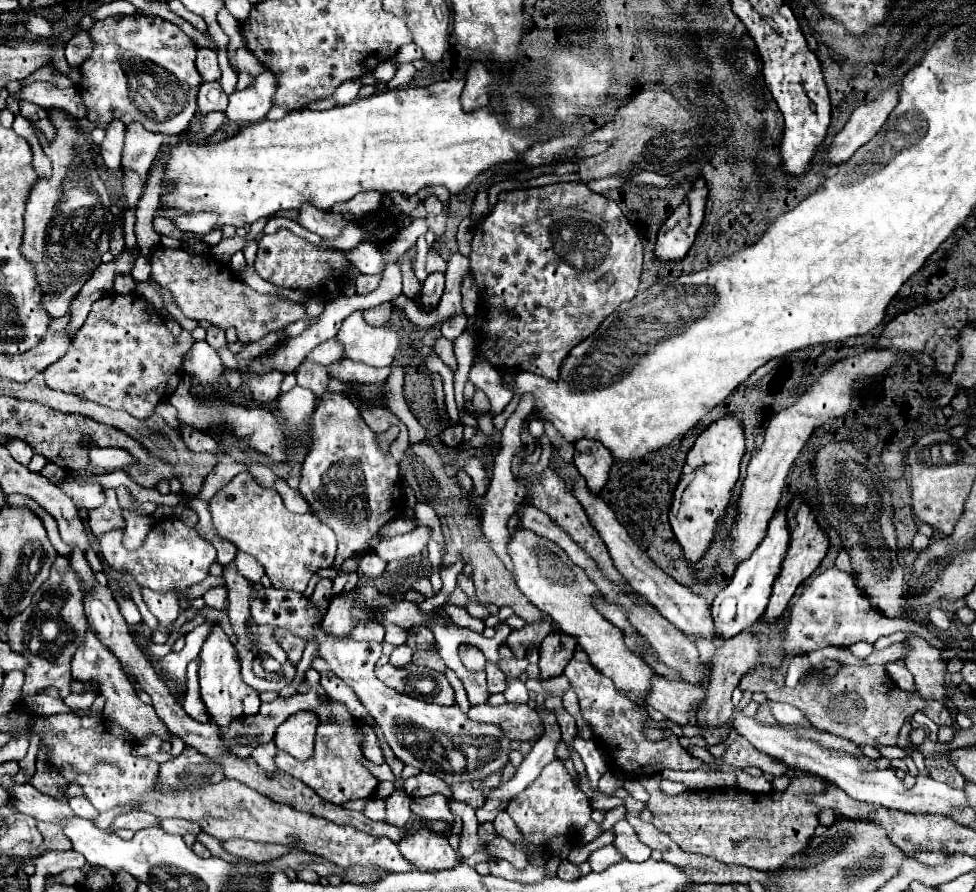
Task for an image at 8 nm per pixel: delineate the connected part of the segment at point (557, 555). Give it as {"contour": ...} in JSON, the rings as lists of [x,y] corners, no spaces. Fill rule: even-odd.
{"contour":[[[516,527],[510,533],[508,539],[508,555],[514,563],[514,581],[520,587],[522,595],[530,599],[540,611],[552,617],[554,623],[558,623],[560,631],[568,633],[570,637],[576,637],[576,643],[588,653],[592,665],[606,677],[610,677],[618,691],[622,691],[628,699],[632,699],[636,705],[644,705],[644,691],[648,689],[652,669],[626,647],[622,631],[608,623],[590,603],[592,593],[598,591],[598,587],[592,583],[592,579],[570,561],[566,551],[558,547],[554,541],[536,535],[530,529]]]}

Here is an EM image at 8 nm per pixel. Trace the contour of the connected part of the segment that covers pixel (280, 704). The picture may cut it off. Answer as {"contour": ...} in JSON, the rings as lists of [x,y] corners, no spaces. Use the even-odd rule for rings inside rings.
{"contour":[[[310,669],[306,673],[306,683],[308,683],[308,693],[296,693],[288,699],[276,699],[276,701],[270,701],[270,703],[262,703],[260,705],[260,711],[258,715],[254,717],[244,717],[240,721],[234,721],[230,725],[228,731],[220,731],[226,747],[230,747],[236,755],[240,757],[246,757],[252,753],[252,749],[256,749],[260,743],[266,743],[266,741],[272,741],[274,737],[274,731],[278,729],[278,725],[282,725],[290,715],[298,713],[298,711],[314,711],[322,723],[328,723],[332,721],[332,715],[330,715],[330,707],[332,707],[332,701],[330,699],[322,699],[322,695],[318,693],[318,687],[320,687],[320,675],[316,669]]]}

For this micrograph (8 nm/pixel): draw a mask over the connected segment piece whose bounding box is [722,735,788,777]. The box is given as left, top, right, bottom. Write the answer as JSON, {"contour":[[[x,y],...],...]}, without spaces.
{"contour":[[[736,737],[730,745],[728,745],[728,751],[722,755],[722,759],[738,769],[746,767],[746,765],[754,765],[754,767],[760,767],[762,771],[768,771],[772,775],[782,775],[788,771],[786,765],[782,765],[780,761],[774,761],[772,757],[756,751],[744,737]]]}

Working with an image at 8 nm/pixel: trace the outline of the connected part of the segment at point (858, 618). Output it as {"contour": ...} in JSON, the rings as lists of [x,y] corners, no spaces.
{"contour":[[[832,567],[808,579],[806,585],[802,587],[802,593],[794,599],[790,607],[790,623],[784,631],[782,647],[786,649],[788,655],[792,653],[804,655],[822,647],[850,647],[858,641],[876,643],[876,639],[882,635],[892,635],[896,631],[908,633],[910,627],[912,627],[912,633],[920,635],[937,649],[943,650],[946,647],[946,641],[913,620],[912,623],[906,623],[902,619],[884,617],[876,607],[870,605],[868,597],[864,597],[862,589],[856,585],[856,577]]]}

